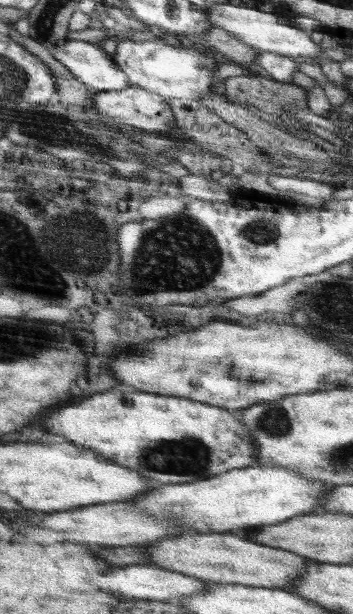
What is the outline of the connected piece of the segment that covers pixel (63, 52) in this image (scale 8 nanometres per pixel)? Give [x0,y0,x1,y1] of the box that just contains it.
[52,40,129,91]

